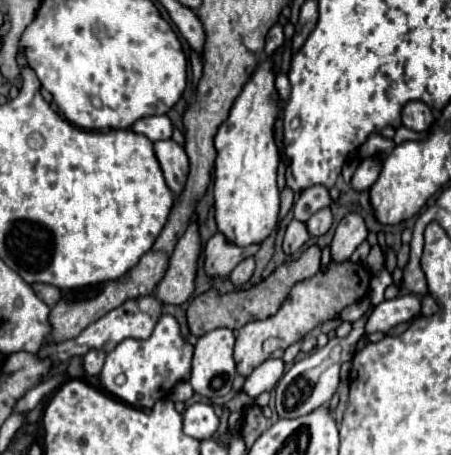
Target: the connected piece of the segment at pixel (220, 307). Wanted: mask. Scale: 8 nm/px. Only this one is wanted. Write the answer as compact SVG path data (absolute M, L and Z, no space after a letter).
M309 246L297 260L281 264L279 268L275 268L275 272L267 280L263 280L255 288L231 292L231 294L225 294L225 296L217 296L213 290L209 290L209 292L197 296L191 302L191 306L187 308L187 324L189 324L191 334L199 338L205 332L211 332L211 330L217 330L217 328L239 330L251 320L265 320L269 316L275 316L279 312L281 304L285 302L285 298L289 296L293 284L305 280L307 276L315 276L319 272L319 258L321 258L321 250L317 246Z

